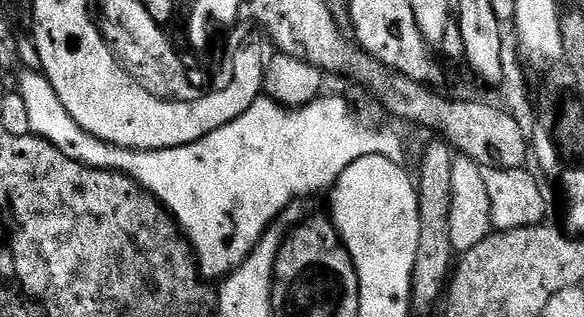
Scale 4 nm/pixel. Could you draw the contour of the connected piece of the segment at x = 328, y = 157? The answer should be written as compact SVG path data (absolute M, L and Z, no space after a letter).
M21 73L20 86L18 92L22 96L22 100L26 103L26 113L30 115L30 128L32 133L37 138L44 138L50 144L54 144L60 149L63 154L70 156L70 160L78 160L82 164L86 164L90 168L98 168L99 170L116 170L120 174L129 174L143 190L149 190L160 205L167 208L168 213L176 219L177 226L180 227L188 243L192 246L192 252L196 255L196 265L200 267L200 277L205 280L223 280L238 269L246 260L246 256L250 256L250 252L254 252L254 248L258 244L258 240L262 240L262 236L268 230L268 225L272 223L276 217L288 207L288 205L297 200L308 200L311 194L316 194L319 190L325 192L331 191L335 187L336 181L342 176L342 172L346 172L346 168L350 168L350 164L354 164L354 160L358 160L367 154L382 154L387 155L388 150L392 150L396 146L396 142L388 134L375 134L372 130L367 130L358 119L352 115L352 110L348 107L348 102L344 98L327 98L321 96L313 102L307 102L305 106L289 108L280 105L273 98L261 96L254 100L250 108L242 114L240 118L234 119L230 124L226 124L222 128L218 128L214 132L210 132L206 136L202 136L202 140L191 142L188 146L179 146L178 148L170 148L169 150L123 150L120 146L111 146L109 142L99 142L94 136L90 136L80 125L74 120L74 116L70 116L70 112L66 112L66 108L62 108L62 100L58 100L58 92L54 92L54 88L50 84L50 80L45 78L43 73Z

